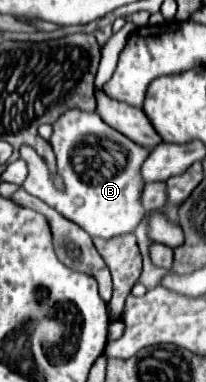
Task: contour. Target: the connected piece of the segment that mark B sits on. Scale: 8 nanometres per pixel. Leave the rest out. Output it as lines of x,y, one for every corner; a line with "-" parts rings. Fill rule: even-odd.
68,110
54,124
54,134
50,144
56,154
56,170
64,182
64,188
54,186
52,170
36,156
36,152
28,146
22,146
20,156
28,162
30,174
22,188
32,196
44,200
62,216
78,224
92,238
116,238
124,234
132,234
142,218
146,216
140,206
140,192
144,188
140,178
140,166
148,158
148,148
140,148
124,134
116,132
94,112
-
116,146
124,154
124,158
116,158

